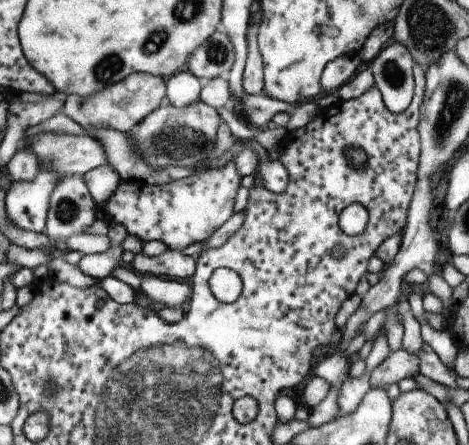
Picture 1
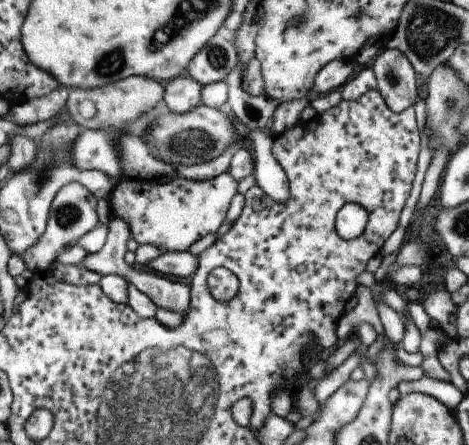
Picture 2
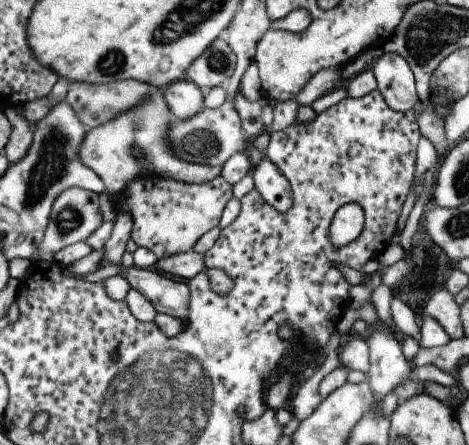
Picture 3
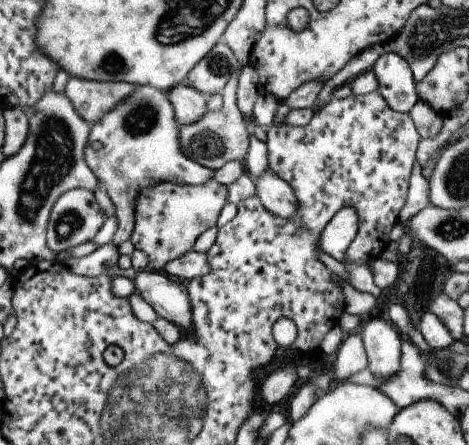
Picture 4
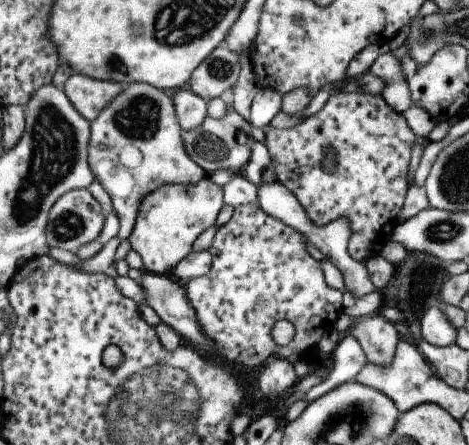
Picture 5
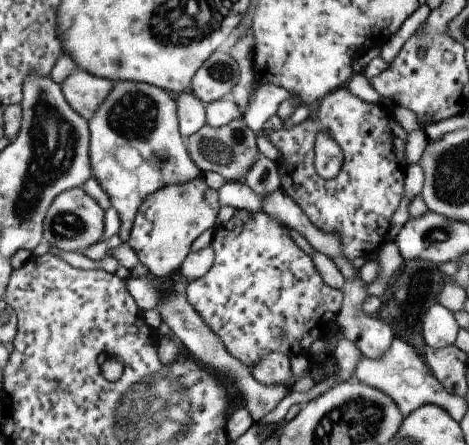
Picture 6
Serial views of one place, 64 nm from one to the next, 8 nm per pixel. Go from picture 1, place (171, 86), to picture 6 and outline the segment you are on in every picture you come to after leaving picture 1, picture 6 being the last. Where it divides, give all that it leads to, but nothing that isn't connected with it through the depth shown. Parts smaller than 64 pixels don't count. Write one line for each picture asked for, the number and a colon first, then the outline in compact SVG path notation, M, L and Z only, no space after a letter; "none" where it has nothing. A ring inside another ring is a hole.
2: M187 74L177 76L169 82L163 84L165 92L163 92L163 106L169 112L175 114L183 114L195 106L201 104L201 84L195 82L193 78L189 78Z
3: M187 78L165 86L161 90L161 96L165 98L167 108L171 110L173 120L187 120L205 108L203 90L193 82L189 82Z
4: M187 82L173 86L165 94L171 102L173 116L179 126L193 124L207 112L207 96L203 96L199 90L193 90L193 86L189 86Z
5: M187 88L173 92L171 100L173 100L173 108L175 108L175 116L181 132L187 132L187 130L197 132L197 126L201 126L203 120L207 118L207 100L201 100Z
6: M191 92L175 96L177 106L177 122L179 122L179 134L181 138L189 138L195 134L201 126L205 126L205 104L201 104Z

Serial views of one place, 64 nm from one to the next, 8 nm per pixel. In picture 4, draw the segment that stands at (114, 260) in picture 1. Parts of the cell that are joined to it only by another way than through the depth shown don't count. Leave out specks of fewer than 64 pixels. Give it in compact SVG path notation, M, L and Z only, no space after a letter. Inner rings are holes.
M137 86L137 90L121 104L113 106L101 122L91 124L89 146L85 150L85 164L97 176L99 186L107 192L117 218L117 230L111 238L119 248L131 238L135 226L135 198L141 190L159 182L173 182L177 186L199 186L213 178L213 170L201 168L179 150L179 124L175 122L167 94L153 86ZM147 270L133 276L133 288L159 318L175 324L181 334L193 330L189 294L185 284L167 278L163 272Z

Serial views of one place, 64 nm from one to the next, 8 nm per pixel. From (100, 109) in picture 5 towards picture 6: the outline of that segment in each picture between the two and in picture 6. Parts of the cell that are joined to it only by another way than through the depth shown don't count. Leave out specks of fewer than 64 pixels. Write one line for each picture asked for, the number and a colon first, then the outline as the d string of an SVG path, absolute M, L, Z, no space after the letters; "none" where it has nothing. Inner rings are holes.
6: M77 68L59 86L63 88L69 108L73 108L73 112L77 112L83 120L89 120L107 102L113 82Z

